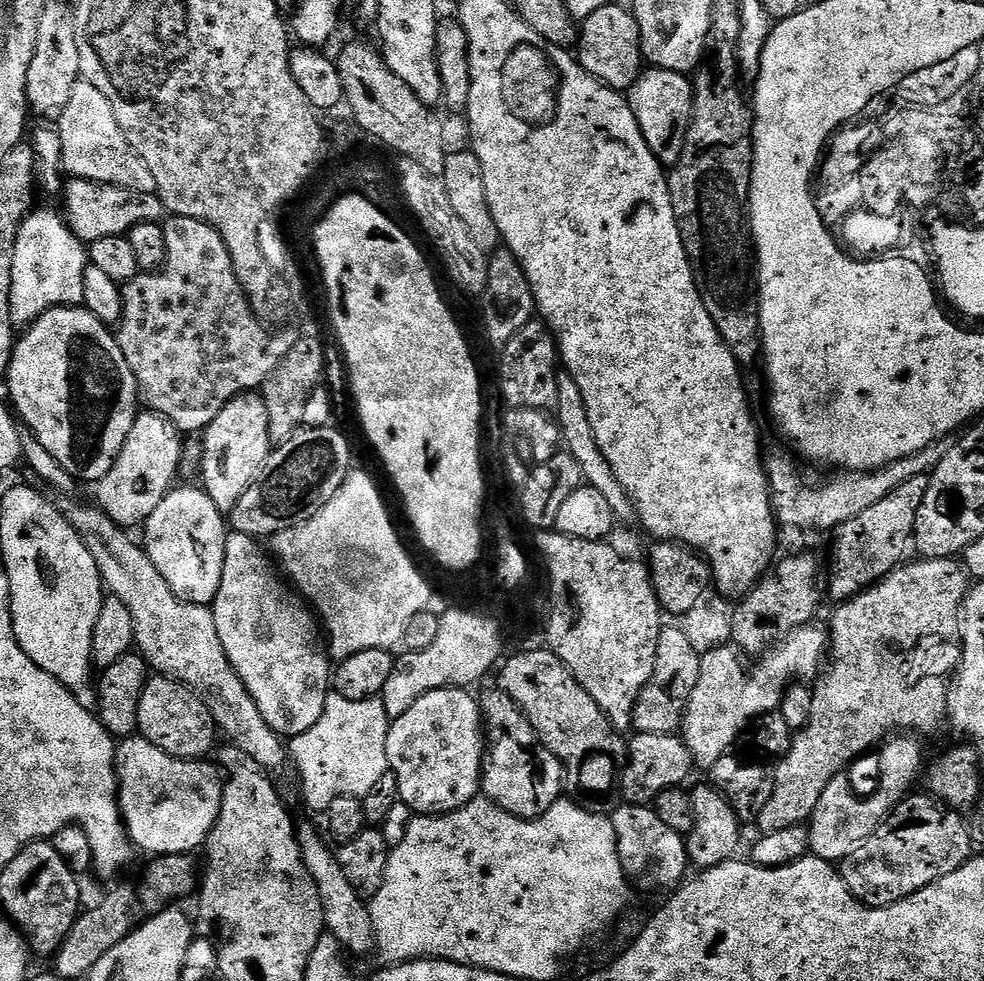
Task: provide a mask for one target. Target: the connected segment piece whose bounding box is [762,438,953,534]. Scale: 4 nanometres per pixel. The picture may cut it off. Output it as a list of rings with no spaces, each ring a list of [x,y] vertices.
[[[951,439],[936,440],[914,455],[887,464],[885,468],[870,472],[844,470],[839,474],[832,474],[829,480],[818,481],[817,484],[804,477],[804,472],[800,469],[801,461],[791,451],[788,453],[780,444],[774,445],[773,448],[765,447],[762,459],[764,472],[768,476],[768,496],[772,499],[772,514],[776,517],[777,525],[783,527],[785,524],[788,528],[813,528],[816,532],[831,533],[842,522],[850,522],[850,518],[858,518],[858,514],[882,502],[886,494],[894,494],[894,490],[898,490],[898,486],[903,486],[905,482],[910,482],[910,478],[931,474],[938,462],[942,462],[942,458],[950,454],[952,446]]]

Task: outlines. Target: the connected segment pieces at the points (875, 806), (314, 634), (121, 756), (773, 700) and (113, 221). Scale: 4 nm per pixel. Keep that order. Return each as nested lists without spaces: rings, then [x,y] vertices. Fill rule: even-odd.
[[[892,738],[879,749],[880,757],[876,757],[876,754],[863,757],[865,778],[876,779],[876,785],[865,796],[859,796],[852,789],[851,782],[844,774],[835,776],[830,786],[822,790],[822,798],[818,798],[818,806],[812,811],[811,821],[807,825],[811,855],[829,862],[845,860],[854,854],[854,850],[858,850],[858,846],[862,846],[862,842],[866,842],[866,838],[874,834],[874,830],[878,830],[880,823],[894,811],[896,805],[913,791],[912,783],[919,776],[921,779],[925,767],[924,756],[920,753],[920,744],[916,740],[919,739]]]
[[[241,532],[229,535],[222,566],[222,582],[210,607],[214,614],[214,626],[218,626],[218,638],[222,638],[222,650],[226,650],[230,666],[246,686],[250,698],[254,698],[262,718],[277,736],[293,738],[310,730],[322,716],[330,693],[330,656],[313,609],[303,596],[289,587],[273,557],[265,549],[264,553],[256,544],[259,543],[253,537]]]
[[[133,734],[119,741],[116,750],[116,779],[118,781],[118,801],[120,815],[124,817],[124,829],[128,831],[128,839],[156,840],[160,836],[159,855],[182,855],[195,853],[195,848],[203,849],[208,836],[218,822],[218,814],[222,810],[222,794],[224,780],[222,772],[215,763],[207,764],[207,759],[181,760],[179,756],[171,756],[169,752],[161,752],[154,742],[145,736]]]
[[[805,626],[792,632],[775,648],[769,648],[759,657],[749,672],[744,672],[740,665],[741,657],[731,647],[715,648],[701,655],[698,686],[694,686],[694,694],[690,694],[682,725],[684,745],[690,750],[697,769],[710,770],[718,758],[729,755],[735,749],[732,747],[748,723],[749,727],[761,716],[775,713],[791,680],[812,682],[821,675],[822,661],[829,651],[830,640],[825,629],[823,632],[816,627]],[[720,696],[724,696],[724,704]]]
[[[72,178],[63,185],[63,196],[62,212],[67,219],[68,229],[85,245],[94,243],[98,238],[127,236],[134,226],[142,222],[157,223],[166,216],[164,203],[155,192],[132,192],[116,184],[95,184],[89,180]]]

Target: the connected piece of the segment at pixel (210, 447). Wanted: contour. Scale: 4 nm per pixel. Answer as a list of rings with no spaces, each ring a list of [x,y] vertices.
[[[241,394],[235,396],[227,406],[210,422],[210,426],[202,433],[204,452],[199,453],[200,476],[204,493],[218,506],[218,510],[231,514],[234,506],[238,506],[238,498],[246,494],[246,490],[254,482],[258,470],[266,462],[273,447],[268,433],[266,418],[266,402],[260,394]]]

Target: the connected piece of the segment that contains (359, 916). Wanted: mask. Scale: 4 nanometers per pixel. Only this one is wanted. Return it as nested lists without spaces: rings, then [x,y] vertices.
[[[302,823],[299,825],[300,853],[310,878],[314,878],[318,886],[318,898],[322,898],[324,927],[327,935],[333,936],[345,953],[353,952],[356,956],[364,956],[376,948],[376,935],[372,916],[368,913],[368,904],[365,897],[358,895],[354,886],[350,886],[346,874],[342,874],[342,866],[338,866],[336,852],[324,845],[325,837],[321,836],[310,825]]]

